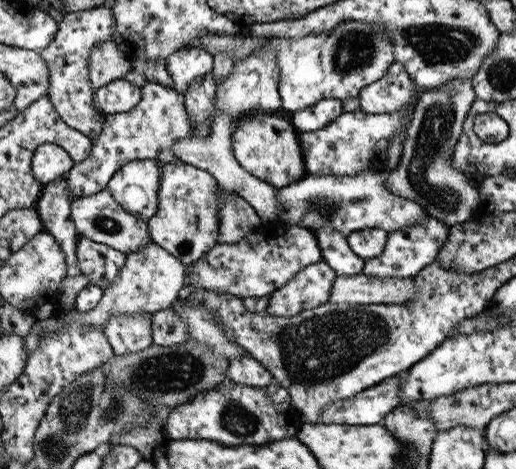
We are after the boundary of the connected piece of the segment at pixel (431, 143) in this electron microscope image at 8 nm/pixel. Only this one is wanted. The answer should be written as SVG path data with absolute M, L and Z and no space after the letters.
M457 78L420 93L406 134L408 138L402 144L402 162L386 177L386 188L394 196L415 200L429 216L443 220L450 227L472 220L480 209L479 190L468 182L468 172L459 171L450 162L476 99L472 78Z

